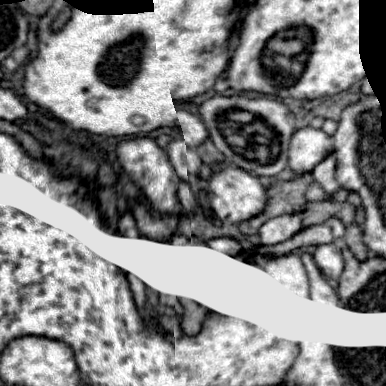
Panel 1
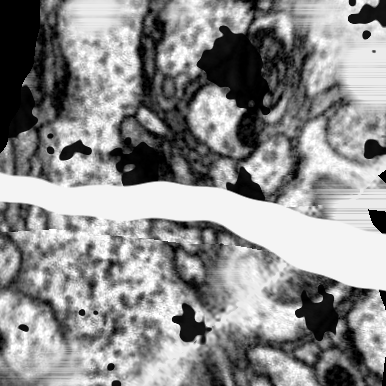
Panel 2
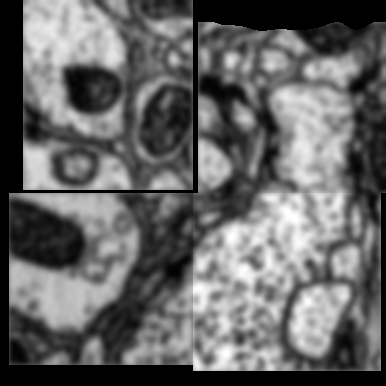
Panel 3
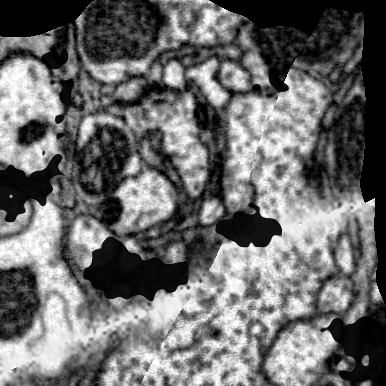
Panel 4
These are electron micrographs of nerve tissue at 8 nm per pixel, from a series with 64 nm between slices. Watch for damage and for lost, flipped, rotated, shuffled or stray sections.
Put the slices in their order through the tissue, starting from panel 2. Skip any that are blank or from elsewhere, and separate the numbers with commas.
2, 4, 3, 1

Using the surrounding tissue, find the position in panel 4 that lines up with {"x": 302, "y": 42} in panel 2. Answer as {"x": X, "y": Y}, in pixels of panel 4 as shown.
{"x": 68, "y": 140}

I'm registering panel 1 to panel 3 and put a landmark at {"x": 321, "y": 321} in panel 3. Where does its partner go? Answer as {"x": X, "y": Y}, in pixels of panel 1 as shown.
{"x": 32, "y": 373}

